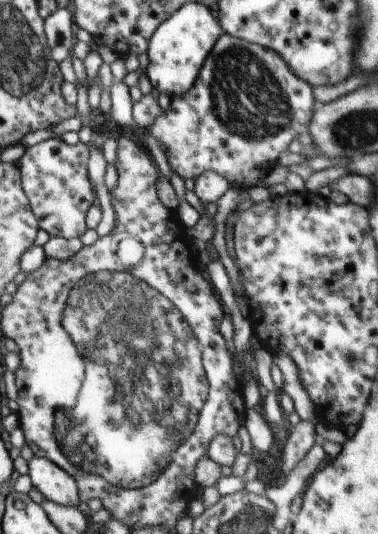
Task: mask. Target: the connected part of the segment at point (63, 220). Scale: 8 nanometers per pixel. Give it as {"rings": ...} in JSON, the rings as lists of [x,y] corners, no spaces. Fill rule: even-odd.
{"rings":[[[58,136],[35,146],[26,148],[24,155],[16,164],[21,173],[22,189],[28,198],[31,210],[39,223],[39,229],[46,231],[50,237],[74,239],[81,237],[87,231],[87,213],[96,203],[95,189],[88,175],[89,144],[79,142],[69,146]]]}

